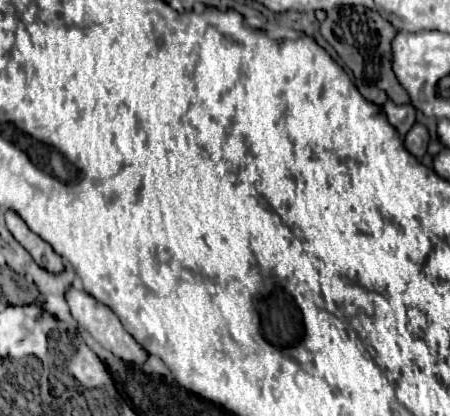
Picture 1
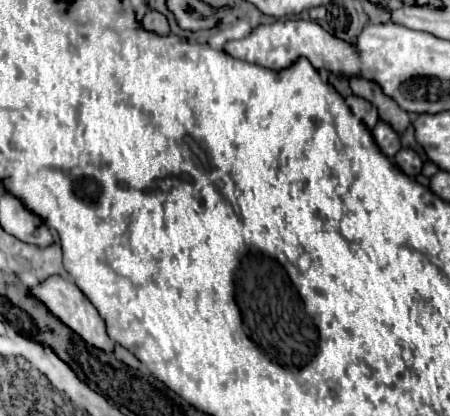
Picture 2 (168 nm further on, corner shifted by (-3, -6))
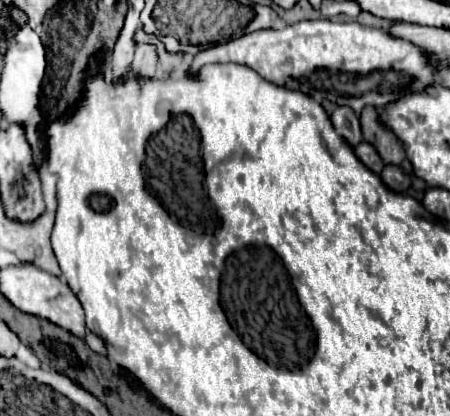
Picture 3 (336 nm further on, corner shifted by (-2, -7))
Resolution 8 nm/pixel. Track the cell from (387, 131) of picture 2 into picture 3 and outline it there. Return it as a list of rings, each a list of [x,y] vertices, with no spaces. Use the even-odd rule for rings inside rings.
[[[359,143],[359,147],[355,147],[353,149],[355,151],[355,155],[357,155],[357,159],[369,169],[369,171],[373,171],[375,175],[379,175],[381,171],[383,171],[383,161],[379,159],[379,155],[375,155],[375,151],[371,151],[371,147],[367,147],[367,143]]]

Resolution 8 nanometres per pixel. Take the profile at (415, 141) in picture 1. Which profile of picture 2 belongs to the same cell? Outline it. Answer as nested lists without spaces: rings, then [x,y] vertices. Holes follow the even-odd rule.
[[[402,148],[396,156],[394,162],[398,164],[398,168],[408,174],[410,178],[416,178],[422,172],[422,158],[416,154],[416,150],[412,148]]]

